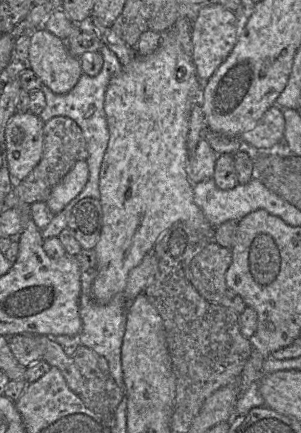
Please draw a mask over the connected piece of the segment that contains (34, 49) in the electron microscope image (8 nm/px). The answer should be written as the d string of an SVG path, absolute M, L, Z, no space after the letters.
M43 27L30 33L28 54L28 68L55 94L71 91L83 74L80 59L69 53L66 41Z

